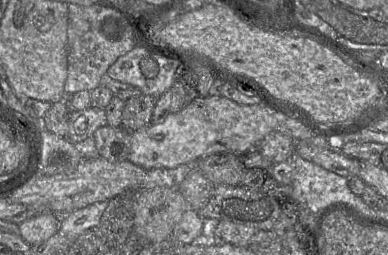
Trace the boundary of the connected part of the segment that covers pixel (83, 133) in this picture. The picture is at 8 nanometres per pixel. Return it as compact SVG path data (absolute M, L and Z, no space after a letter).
M89 107L69 114L68 131L66 137L71 143L82 142L99 127L107 126L105 109Z

